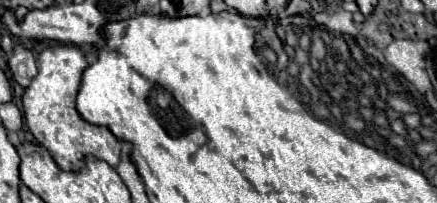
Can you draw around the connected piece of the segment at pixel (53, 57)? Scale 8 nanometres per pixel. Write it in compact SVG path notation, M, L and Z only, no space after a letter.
M59 43L45 47L37 57L39 75L31 81L29 89L25 91L27 99L23 95L23 113L25 113L27 129L37 139L37 143L49 151L53 161L63 171L83 169L85 157L89 155L109 163L111 167L117 167L121 155L123 143L107 127L97 127L83 121L75 109L75 95L79 91L81 73L85 67L87 67L87 59L81 53L81 49L59 45Z

